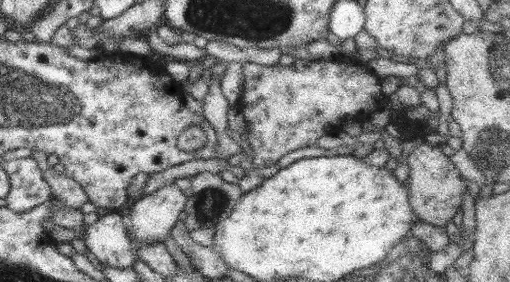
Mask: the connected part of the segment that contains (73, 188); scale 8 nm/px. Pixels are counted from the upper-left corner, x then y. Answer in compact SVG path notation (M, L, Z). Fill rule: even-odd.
M53 168L43 172L46 181L52 188L52 193L56 200L60 200L67 209L79 211L85 202L89 202L87 193L72 178L65 173L57 173Z

